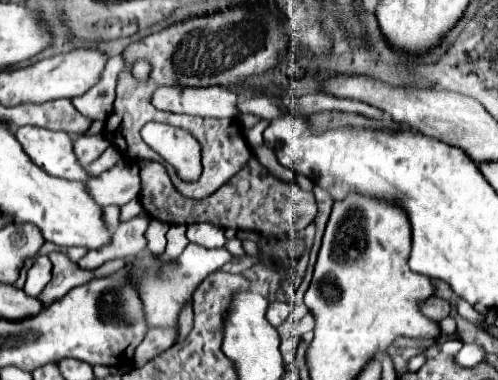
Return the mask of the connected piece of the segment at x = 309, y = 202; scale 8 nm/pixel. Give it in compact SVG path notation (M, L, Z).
M252 156L248 164L220 190L212 196L202 200L190 200L174 188L166 168L158 162L142 160L140 178L142 178L142 192L140 202L148 216L162 220L166 224L198 224L208 222L220 228L234 228L234 230L254 230L268 238L282 238L282 234L296 234L302 232L318 214L318 204L312 192L302 190L296 182L282 182L280 178L268 174L268 170Z

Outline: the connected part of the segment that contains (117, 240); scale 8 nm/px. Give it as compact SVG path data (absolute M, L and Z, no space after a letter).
M138 216L132 218L128 222L122 222L116 232L112 234L110 244L98 248L98 250L88 250L82 258L80 258L80 266L86 270L94 270L98 266L102 266L108 260L114 258L130 258L136 256L138 252L146 250L146 238L144 232L150 224L148 216Z

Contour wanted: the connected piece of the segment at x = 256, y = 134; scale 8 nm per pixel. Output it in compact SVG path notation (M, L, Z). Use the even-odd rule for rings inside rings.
M260 120L260 122L258 122L254 128L244 130L244 138L248 140L248 144L250 144L250 146L262 144L262 132L266 130L266 126L268 126L268 120Z

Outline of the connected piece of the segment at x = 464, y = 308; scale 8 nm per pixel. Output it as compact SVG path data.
M458 300L456 302L456 308L458 308L458 312L460 312L460 316L464 318L464 320L468 320L468 322L476 322L476 324L482 324L482 316L466 302L466 300Z

